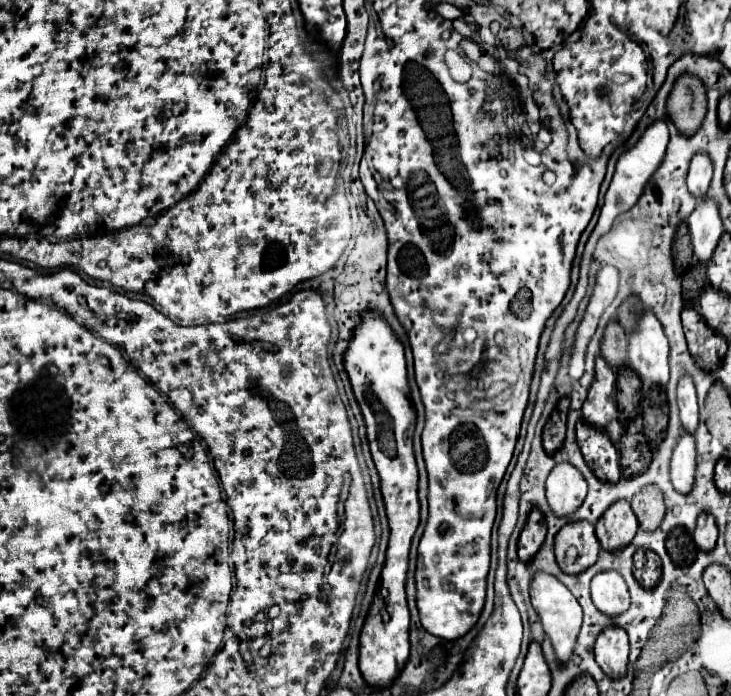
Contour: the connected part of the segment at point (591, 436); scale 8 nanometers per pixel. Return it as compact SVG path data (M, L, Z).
M578 421L576 423L576 439L580 445L580 451L590 465L590 469L596 473L596 477L602 477L604 481L616 483L620 479L620 455L610 437L596 427Z

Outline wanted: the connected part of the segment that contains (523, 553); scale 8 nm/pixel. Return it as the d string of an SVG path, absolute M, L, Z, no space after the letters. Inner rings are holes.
M532 507L528 521L526 521L526 527L522 529L520 539L518 539L518 557L522 561L528 561L530 557L534 557L534 553L544 543L544 535L546 535L544 515L540 513L540 509Z

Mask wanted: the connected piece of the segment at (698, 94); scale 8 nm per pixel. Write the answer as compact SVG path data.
M680 75L668 95L666 113L684 135L694 135L706 115L706 87L694 75Z

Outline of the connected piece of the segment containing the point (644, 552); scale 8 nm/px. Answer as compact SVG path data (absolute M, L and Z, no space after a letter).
M638 549L634 553L634 577L644 589L652 589L662 575L660 557L648 549Z

